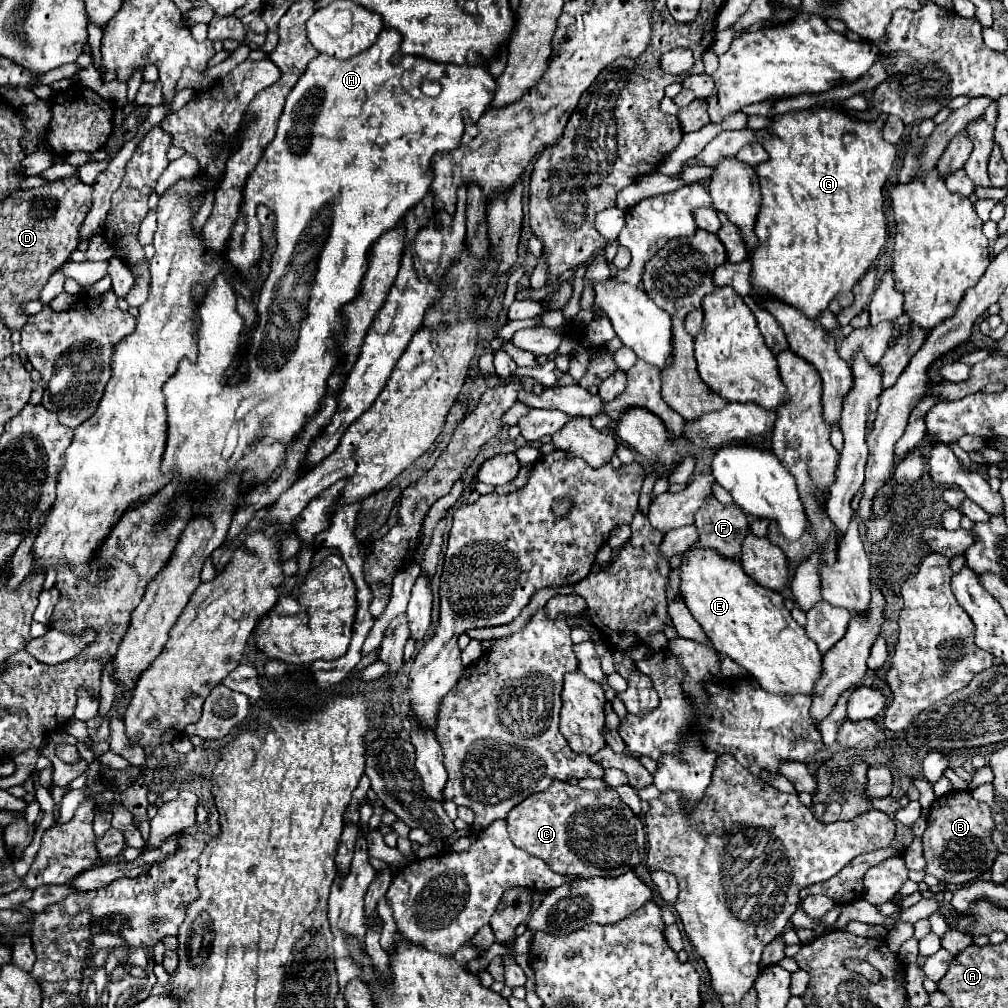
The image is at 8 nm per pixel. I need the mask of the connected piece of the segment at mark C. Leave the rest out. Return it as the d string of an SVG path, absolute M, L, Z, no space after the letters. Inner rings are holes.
M553 782L547 790L525 798L509 812L505 818L509 836L517 848L541 858L559 874L577 874L579 878L621 876L645 858L645 830L641 818L621 800L607 802L607 798L619 798L615 792L603 796L605 798L599 800L599 794L585 792L578 785ZM587 802L603 806L591 808L585 806Z

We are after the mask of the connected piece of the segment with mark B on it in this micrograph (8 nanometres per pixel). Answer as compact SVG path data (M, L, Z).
M957 790L949 796L941 796L931 804L927 816L927 828L923 832L923 858L927 862L925 872L939 878L945 884L967 884L981 874L989 872L999 856L997 846L991 840L995 830L993 808L985 802L977 802L971 792Z

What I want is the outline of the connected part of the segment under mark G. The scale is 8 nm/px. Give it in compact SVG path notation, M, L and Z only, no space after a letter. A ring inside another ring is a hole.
M839 108L799 110L773 118L767 130L773 130L777 138L763 146L771 160L755 168L763 198L753 228L757 246L749 254L753 264L751 296L757 308L767 310L765 302L773 298L817 320L829 302L841 292L851 292L877 260L887 236L881 188L895 162L895 144L881 138L883 122L885 116L875 122L855 122L839 114Z

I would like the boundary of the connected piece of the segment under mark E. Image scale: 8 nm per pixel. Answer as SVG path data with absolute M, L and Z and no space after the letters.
M689 550L687 562L681 566L681 596L691 610L693 618L701 624L705 634L711 638L713 648L721 656L729 656L733 662L741 664L769 694L813 694L815 684L821 678L821 658L817 644L805 634L791 612L783 604L783 596L757 586L737 562L725 562L713 550Z

